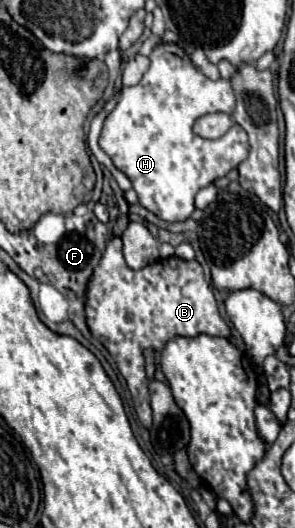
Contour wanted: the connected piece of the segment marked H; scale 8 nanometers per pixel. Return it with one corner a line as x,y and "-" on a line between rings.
174,43
158,45
150,55
150,69
144,73
142,81
134,87
122,89
122,99
118,101
116,109
106,117
102,133
100,133
100,147
112,159
114,167
120,169
132,183
132,189
140,197
140,205
148,211
156,213
164,221
184,221
192,215
194,197
202,187
214,183
214,179
228,175
236,169
250,151
246,131
240,125
232,125
224,137
218,139
204,139
198,137
192,127
194,121
206,113
234,113
234,89
228,79
212,81
206,75
198,73
194,65
190,65
190,57

